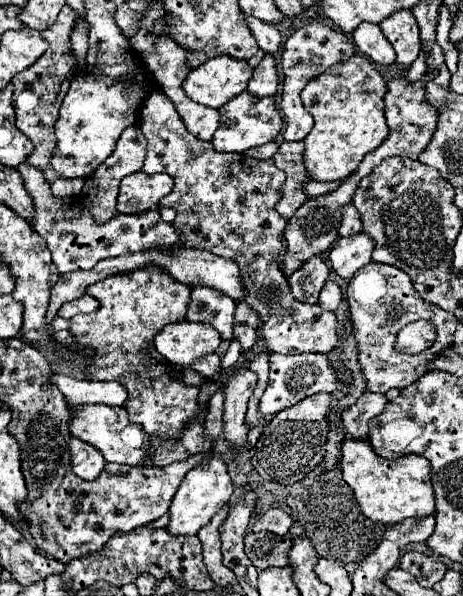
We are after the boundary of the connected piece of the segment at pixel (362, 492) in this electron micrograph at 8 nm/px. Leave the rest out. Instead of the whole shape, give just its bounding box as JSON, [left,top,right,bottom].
[340,438,436,526]

